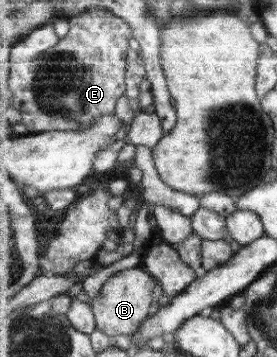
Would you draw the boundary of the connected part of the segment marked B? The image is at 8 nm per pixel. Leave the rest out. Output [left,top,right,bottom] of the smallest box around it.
[92,266,159,339]

